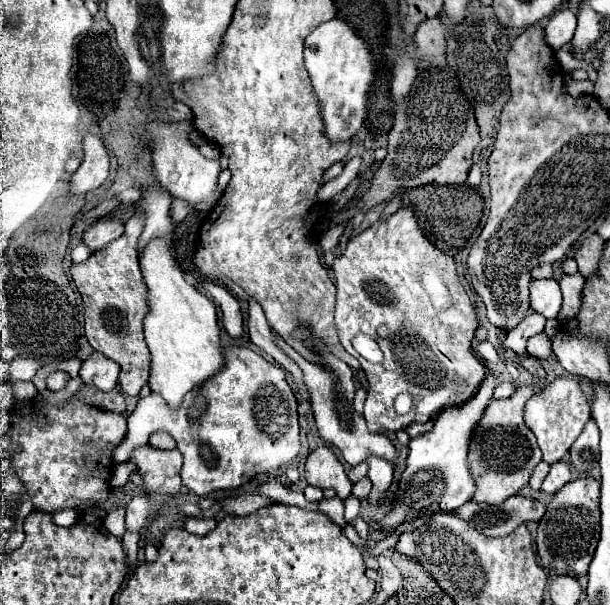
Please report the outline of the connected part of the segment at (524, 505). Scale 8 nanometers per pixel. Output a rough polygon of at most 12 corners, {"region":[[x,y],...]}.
{"region":[[520,495],[502,505],[468,501],[454,515],[486,537],[540,521],[544,503]]}

